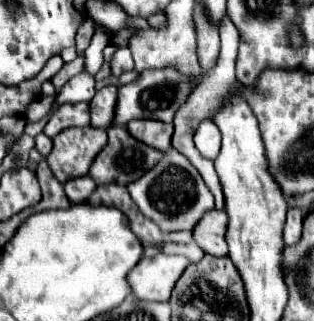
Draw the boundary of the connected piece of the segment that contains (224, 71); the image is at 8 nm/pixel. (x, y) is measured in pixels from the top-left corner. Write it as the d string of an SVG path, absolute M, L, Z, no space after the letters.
M225 17L225 23L221 23L219 33L221 33L221 55L219 55L215 67L211 67L209 71L203 71L203 73L201 73L201 79L197 81L197 85L195 85L195 89L193 89L193 95L189 97L187 103L181 105L181 109L179 109L177 115L175 115L175 121L173 121L173 125L175 125L173 147L175 147L179 153L183 153L183 155L191 161L191 165L201 173L205 185L209 187L209 191L211 191L213 197L215 197L215 207L217 207L217 209L225 209L223 191L221 191L221 183L219 183L215 165L213 165L213 161L201 157L201 153L197 151L197 147L195 147L195 143L193 143L193 135L195 135L197 125L199 125L203 119L207 119L209 115L213 115L215 109L221 107L223 99L229 95L229 91L231 91L231 87L233 87L233 83L235 83L235 59L237 59L239 39L237 39L237 29L233 29L233 25L229 23L229 17Z

